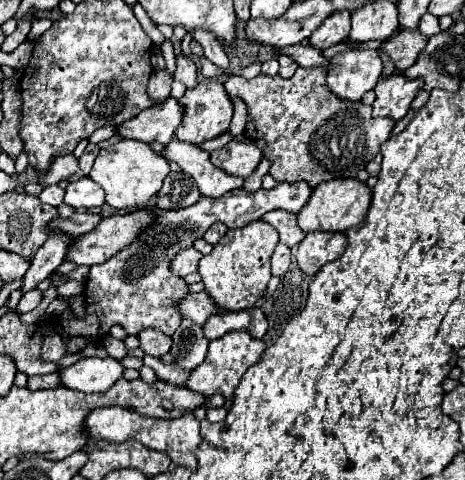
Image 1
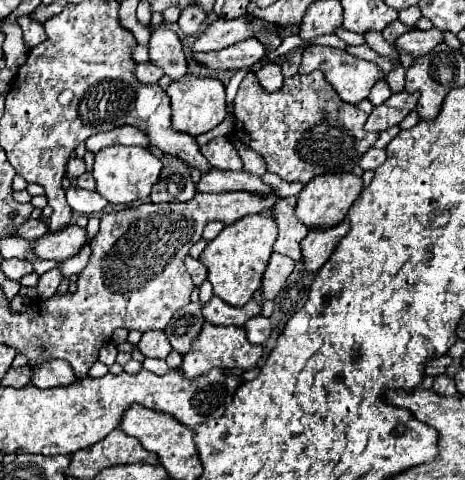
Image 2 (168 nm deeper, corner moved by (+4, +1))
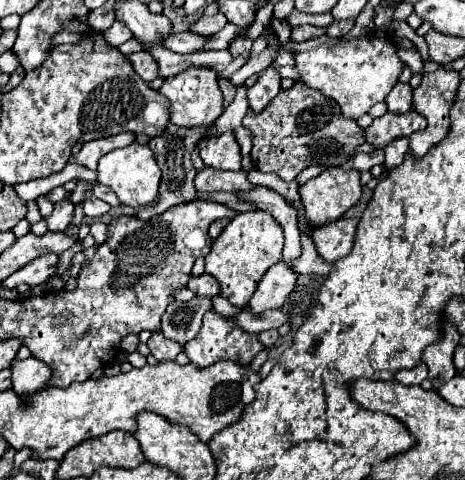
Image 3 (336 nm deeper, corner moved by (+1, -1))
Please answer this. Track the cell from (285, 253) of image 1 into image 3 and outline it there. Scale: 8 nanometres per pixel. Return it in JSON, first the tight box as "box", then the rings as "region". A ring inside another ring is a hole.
{"box":[249,261,297,313],"region":[[[283,261],[275,263],[259,281],[257,291],[249,301],[251,311],[263,313],[267,309],[279,309],[287,299],[287,295],[293,291],[295,281],[297,273],[291,267],[287,267]]]}

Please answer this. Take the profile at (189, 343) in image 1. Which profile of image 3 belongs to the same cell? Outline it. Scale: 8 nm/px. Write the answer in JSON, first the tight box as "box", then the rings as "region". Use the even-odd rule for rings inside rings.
{"box":[161,297,211,345],"region":[[[195,297],[193,301],[175,301],[167,307],[163,319],[161,319],[161,333],[167,339],[177,341],[179,345],[187,345],[191,339],[195,339],[203,315],[211,311],[211,301]]]}

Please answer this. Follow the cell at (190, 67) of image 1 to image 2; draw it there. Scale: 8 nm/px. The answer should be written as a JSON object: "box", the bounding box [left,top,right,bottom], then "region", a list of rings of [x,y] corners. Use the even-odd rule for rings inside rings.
{"box":[148,25,188,79],"region":[[[148,25],[148,29],[150,29],[150,41],[148,41],[150,63],[164,69],[164,73],[172,79],[184,77],[188,71],[188,63],[178,35],[166,25],[162,27]]]}

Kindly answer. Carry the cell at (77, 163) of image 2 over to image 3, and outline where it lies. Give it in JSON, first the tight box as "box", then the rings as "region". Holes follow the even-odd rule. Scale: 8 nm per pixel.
{"box":[47,197,75,231],"region":[[[69,197],[55,203],[55,211],[51,213],[51,217],[47,217],[49,231],[65,231],[67,225],[73,221],[73,215],[75,215],[75,203],[71,203]]]}

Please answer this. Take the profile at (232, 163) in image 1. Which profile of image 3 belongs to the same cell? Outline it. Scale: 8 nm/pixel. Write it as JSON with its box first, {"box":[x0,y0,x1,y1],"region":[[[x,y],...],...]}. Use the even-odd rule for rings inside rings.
{"box":[199,133,241,171],"region":[[[223,133],[219,137],[209,137],[199,143],[201,159],[207,167],[241,171],[241,153],[233,133]]]}

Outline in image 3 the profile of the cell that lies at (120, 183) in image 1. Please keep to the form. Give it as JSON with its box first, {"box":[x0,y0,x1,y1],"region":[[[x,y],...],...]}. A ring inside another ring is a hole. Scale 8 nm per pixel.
{"box":[97,143,161,207],"region":[[[133,143],[131,147],[115,149],[115,151],[103,155],[99,159],[97,181],[107,185],[107,187],[111,187],[123,205],[139,207],[139,205],[151,203],[157,197],[159,181],[161,181],[161,171],[159,171],[159,165],[155,161],[151,149],[145,147],[145,145]]]}

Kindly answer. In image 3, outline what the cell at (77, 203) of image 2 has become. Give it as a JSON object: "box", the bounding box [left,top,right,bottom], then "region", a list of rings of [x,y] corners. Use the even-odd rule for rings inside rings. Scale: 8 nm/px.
{"box":[81,197,111,217],"region":[[[95,197],[83,201],[81,205],[83,205],[83,213],[85,213],[87,217],[99,217],[99,215],[103,215],[103,213],[107,213],[107,211],[111,209],[109,203],[105,203],[105,201],[101,201],[101,199],[95,199]]]}

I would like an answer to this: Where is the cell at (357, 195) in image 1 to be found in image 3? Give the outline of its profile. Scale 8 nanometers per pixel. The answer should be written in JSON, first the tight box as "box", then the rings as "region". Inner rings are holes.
{"box":[299,167,361,227],"region":[[[331,167],[307,181],[303,187],[299,187],[303,209],[305,209],[305,219],[313,227],[333,223],[341,219],[361,197],[361,181],[359,181],[359,171],[351,167]]]}

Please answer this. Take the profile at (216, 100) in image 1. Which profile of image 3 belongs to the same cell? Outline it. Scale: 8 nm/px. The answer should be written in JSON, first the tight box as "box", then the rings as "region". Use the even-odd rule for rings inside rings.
{"box":[159,69,223,127],"region":[[[187,69],[181,75],[167,77],[159,91],[171,101],[171,123],[177,127],[213,125],[223,113],[223,95],[217,85],[217,73],[211,69]]]}

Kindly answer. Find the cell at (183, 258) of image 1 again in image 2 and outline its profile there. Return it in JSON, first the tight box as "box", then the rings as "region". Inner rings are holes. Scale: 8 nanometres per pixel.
{"box":[186,257,206,287],"region":[[[188,257],[188,261],[186,261],[186,269],[188,269],[188,273],[190,273],[190,277],[192,277],[192,281],[194,281],[196,287],[204,283],[204,279],[206,279],[206,269],[204,269],[204,265],[202,265],[200,261]]]}

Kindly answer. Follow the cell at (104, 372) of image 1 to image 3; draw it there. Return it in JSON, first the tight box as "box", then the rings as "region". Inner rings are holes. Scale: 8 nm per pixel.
{"box":[11,357,53,393],"region":[[[35,357],[11,363],[11,371],[13,371],[13,391],[17,393],[35,393],[43,389],[53,375],[51,367],[47,367],[43,361]]]}

